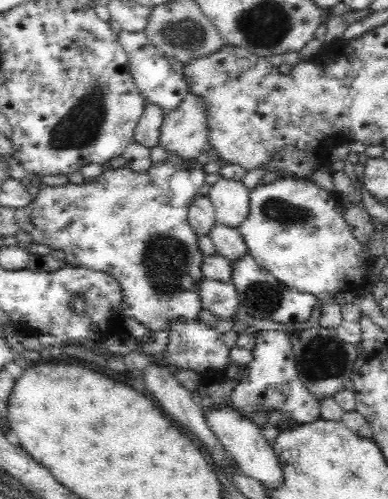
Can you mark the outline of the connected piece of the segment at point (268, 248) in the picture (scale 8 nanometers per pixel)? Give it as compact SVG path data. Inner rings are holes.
M278 178L276 182L258 184L250 190L250 212L238 230L252 258L288 288L314 294L318 300L328 294L336 296L338 292L346 290L364 290L370 284L368 270L372 266L372 256L368 252L368 246L352 236L348 222L344 222L342 204L344 200L340 198L340 194L316 186L312 180Z

